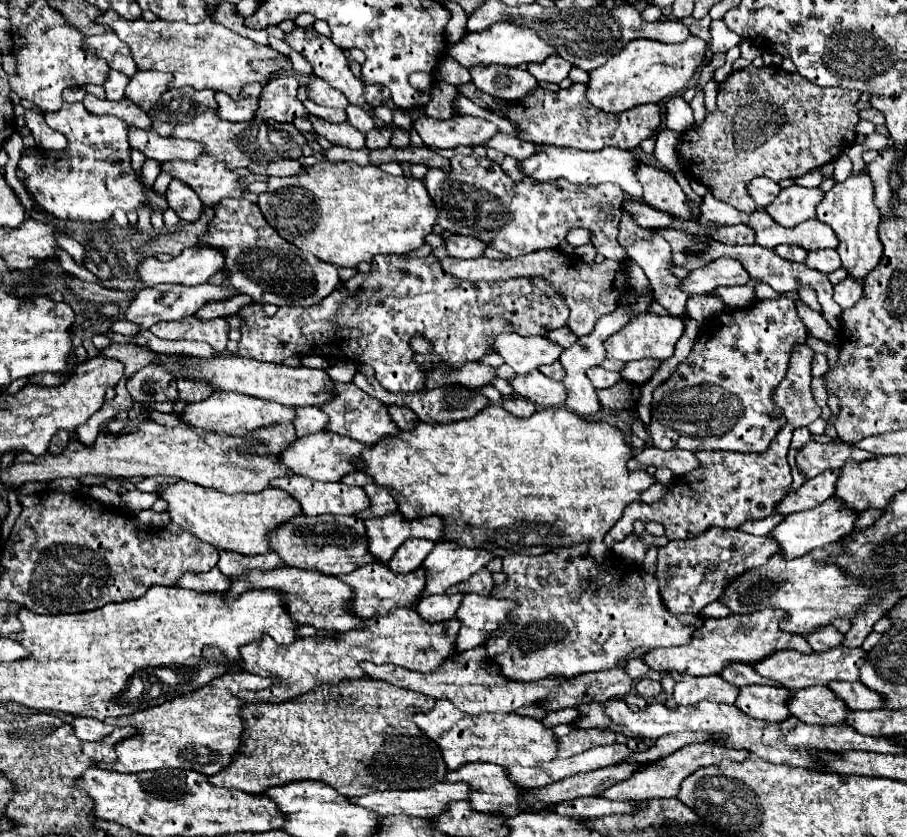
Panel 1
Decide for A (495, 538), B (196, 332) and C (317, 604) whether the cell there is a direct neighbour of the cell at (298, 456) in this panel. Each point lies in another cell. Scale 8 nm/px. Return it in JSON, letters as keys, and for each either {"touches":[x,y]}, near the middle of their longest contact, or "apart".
{"A":{"touches":[359,455]},"B":"apart","C":"apart"}

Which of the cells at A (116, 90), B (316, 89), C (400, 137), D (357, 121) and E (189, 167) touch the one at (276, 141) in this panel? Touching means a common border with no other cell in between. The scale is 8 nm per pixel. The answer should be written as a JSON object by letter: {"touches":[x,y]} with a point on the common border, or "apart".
{"A":"apart","B":"apart","C":"apart","D":"apart","E":{"touches":[219,161]}}

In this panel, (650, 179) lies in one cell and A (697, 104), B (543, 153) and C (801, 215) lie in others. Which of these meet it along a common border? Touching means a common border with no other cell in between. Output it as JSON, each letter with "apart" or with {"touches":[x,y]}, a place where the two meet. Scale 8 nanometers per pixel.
{"A":"apart","B":{"touches":[638,179]},"C":"apart"}

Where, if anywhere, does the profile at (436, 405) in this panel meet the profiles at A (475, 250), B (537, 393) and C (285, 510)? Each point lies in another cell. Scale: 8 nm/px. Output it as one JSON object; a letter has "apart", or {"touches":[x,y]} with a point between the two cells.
{"A":"apart","B":"apart","C":"apart"}

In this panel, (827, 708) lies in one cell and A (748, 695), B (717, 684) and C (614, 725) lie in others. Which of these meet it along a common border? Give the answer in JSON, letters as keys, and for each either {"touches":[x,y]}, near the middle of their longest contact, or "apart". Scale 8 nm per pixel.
{"A":{"touches":[786,702]},"B":"apart","C":{"touches":[814,723]}}

